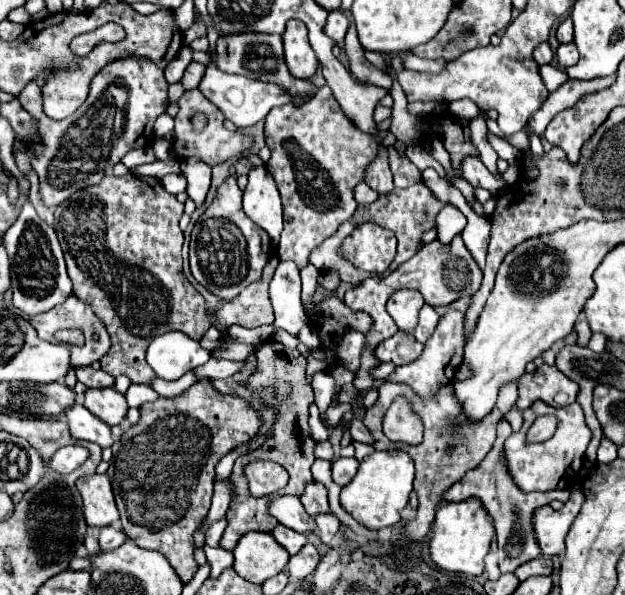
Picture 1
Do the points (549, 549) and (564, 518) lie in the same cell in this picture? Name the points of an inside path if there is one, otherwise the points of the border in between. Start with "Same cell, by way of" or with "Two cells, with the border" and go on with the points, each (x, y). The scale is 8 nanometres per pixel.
Same cell, by way of (550, 549)

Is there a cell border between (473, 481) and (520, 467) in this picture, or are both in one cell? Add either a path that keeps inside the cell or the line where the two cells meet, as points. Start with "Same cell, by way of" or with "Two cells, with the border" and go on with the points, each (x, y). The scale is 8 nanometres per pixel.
Two cells, with the border (512, 432), (512, 435), (505, 441), (505, 459), (515, 483), (523, 491), (549, 492), (570, 488)

